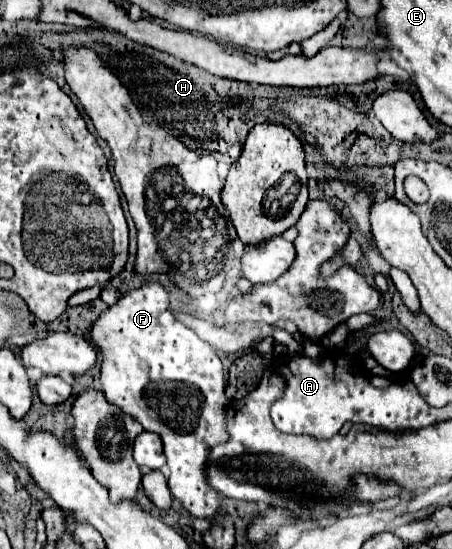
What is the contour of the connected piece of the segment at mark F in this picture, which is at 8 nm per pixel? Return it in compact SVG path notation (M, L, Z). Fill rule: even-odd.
M147 280L141 288L127 292L115 306L109 306L109 310L93 324L91 336L103 356L101 384L107 402L119 406L123 414L131 416L145 430L161 436L169 468L167 482L173 498L179 500L191 516L215 520L221 510L221 494L207 484L207 456L215 444L223 444L223 440L227 440L227 382L223 364L215 350L173 316L167 292L157 280Z

